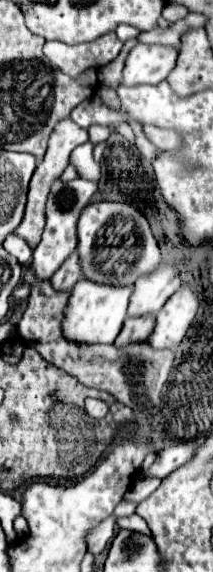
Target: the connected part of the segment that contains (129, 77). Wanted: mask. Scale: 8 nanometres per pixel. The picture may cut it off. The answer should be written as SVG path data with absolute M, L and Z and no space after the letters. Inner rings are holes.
M137 43L123 69L123 85L155 85L167 79L175 67L177 49L163 45L143 45Z

